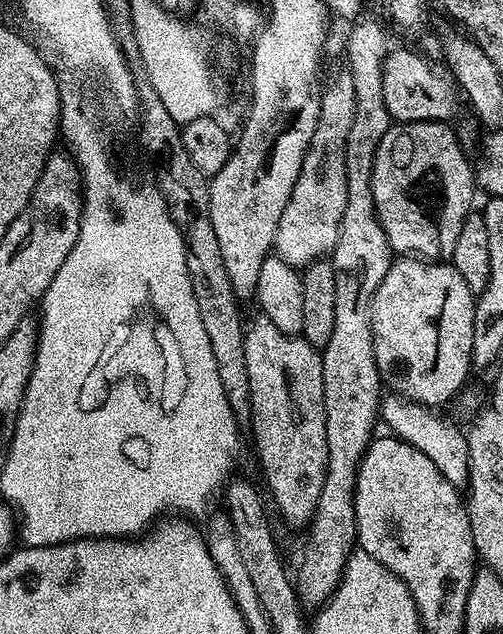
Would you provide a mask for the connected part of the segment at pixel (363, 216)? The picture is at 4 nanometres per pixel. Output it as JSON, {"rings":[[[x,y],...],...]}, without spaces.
{"rings":[[[363,16],[355,20],[346,37],[346,63],[352,75],[352,83],[356,90],[356,115],[352,118],[352,128],[348,131],[348,151],[344,157],[344,171],[348,179],[348,203],[344,203],[344,219],[340,223],[338,238],[334,244],[332,264],[336,279],[336,327],[332,327],[332,339],[328,339],[326,348],[321,350],[322,374],[324,375],[324,415],[328,431],[328,467],[324,475],[324,487],[320,487],[320,499],[314,512],[314,518],[308,524],[310,534],[306,537],[306,550],[302,553],[302,562],[296,573],[298,600],[307,610],[317,610],[325,605],[342,581],[342,572],[348,563],[350,554],[355,552],[358,536],[356,535],[356,511],[354,510],[354,488],[358,478],[358,468],[362,462],[366,448],[375,436],[374,421],[380,417],[380,378],[374,362],[374,340],[370,326],[370,304],[376,295],[376,287],[388,275],[388,267],[392,260],[392,250],[384,235],[384,227],[380,227],[380,219],[376,215],[376,203],[372,199],[372,167],[376,159],[376,151],[380,147],[380,139],[388,135],[392,124],[388,115],[388,107],[384,107],[384,71],[382,63],[386,59],[386,31],[378,21]]]}

